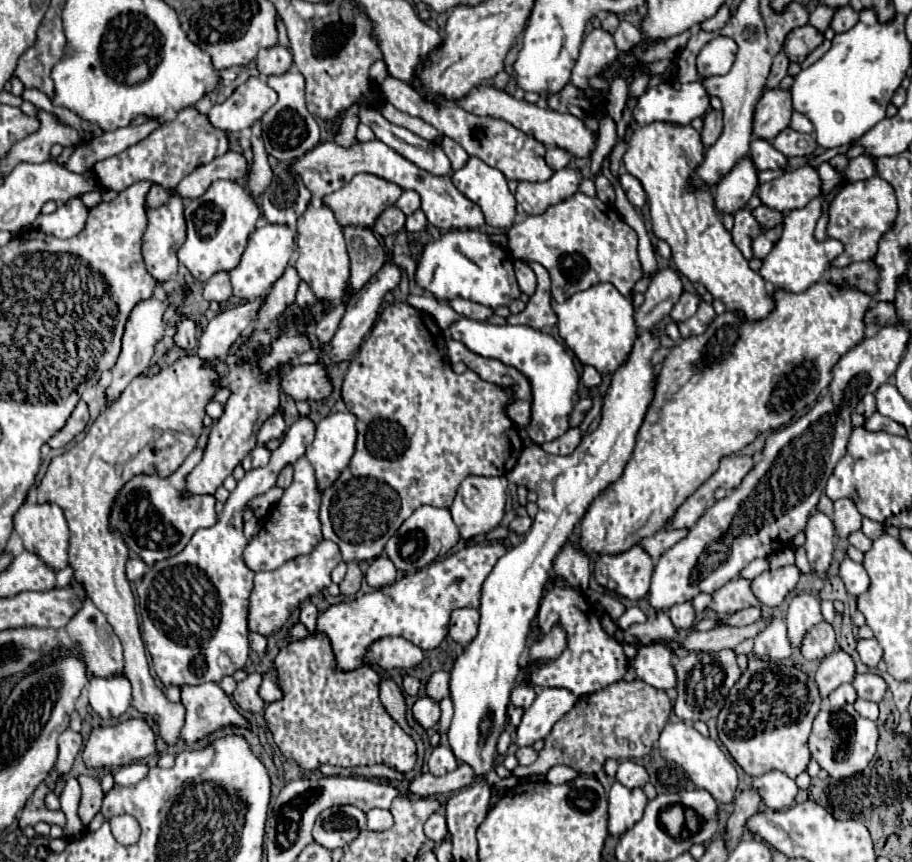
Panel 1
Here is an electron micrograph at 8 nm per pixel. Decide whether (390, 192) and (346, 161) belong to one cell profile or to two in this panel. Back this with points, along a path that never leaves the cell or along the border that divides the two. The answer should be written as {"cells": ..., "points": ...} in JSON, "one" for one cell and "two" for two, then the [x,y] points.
{"cells":"two","points":[[346,185],[346,182],[350,182],[356,174],[370,173],[398,184],[403,190]]}

